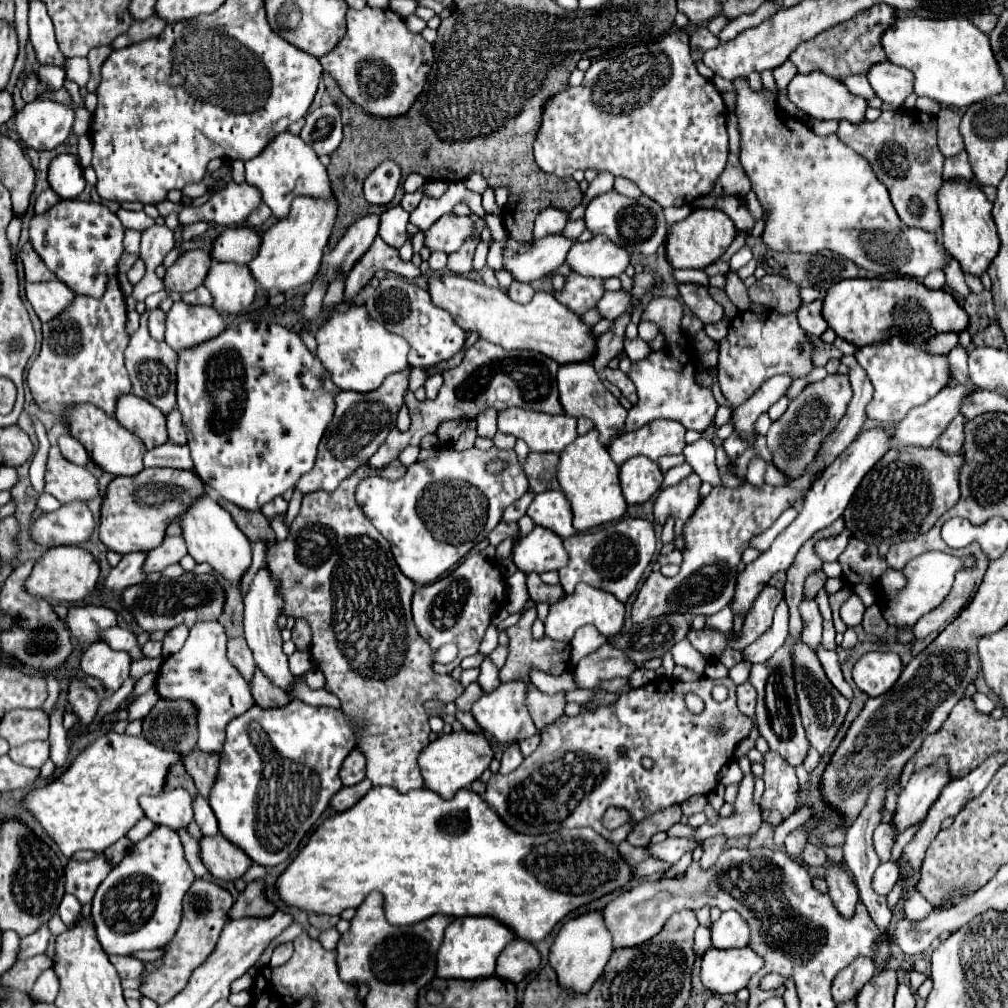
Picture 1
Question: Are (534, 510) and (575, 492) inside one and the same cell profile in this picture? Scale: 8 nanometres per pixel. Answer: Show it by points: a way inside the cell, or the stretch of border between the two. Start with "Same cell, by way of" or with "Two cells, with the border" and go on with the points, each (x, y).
Two cells, with the border (561, 489), (564, 492), (564, 495), (566, 495), (566, 499), (568, 499), (568, 501), (570, 502), (571, 510), (573, 513), (573, 526), (579, 532)

